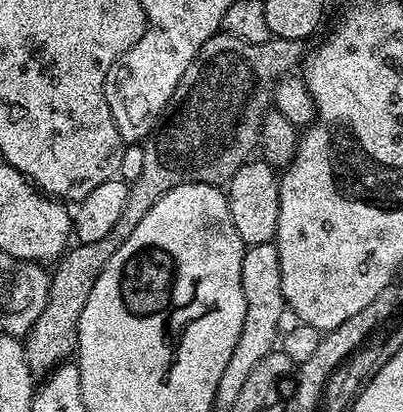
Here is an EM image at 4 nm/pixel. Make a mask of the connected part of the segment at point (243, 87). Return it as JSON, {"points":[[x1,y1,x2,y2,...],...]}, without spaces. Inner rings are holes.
{"points":[[219,33,213,35,196,53,192,65,184,69,184,77,180,77,178,88,173,97,173,102,178,103,179,111,167,121,166,127,159,126,149,139,145,140,142,151,142,164,138,167,138,176,130,183,130,192,124,201,124,209,120,213,120,221,112,225,112,233,108,237,100,237,100,241,91,243,78,243,71,246,57,260,50,277,50,292,48,301,44,305,44,313,32,325,32,329,24,336,26,344,26,360,35,376,42,377,54,370,55,367,67,362,75,354,78,346,78,322,80,313,84,313,84,305,88,301,88,293,92,293,92,285,96,285,96,277,108,265,112,253,128,241,132,229,176,185,185,183,213,183,226,185,235,173,255,154,259,146,262,119,272,107,272,92,277,80,283,78,294,66,301,64,304,59,303,44,296,39,275,39,273,37,266,43,249,43,240,41,236,37]]}

